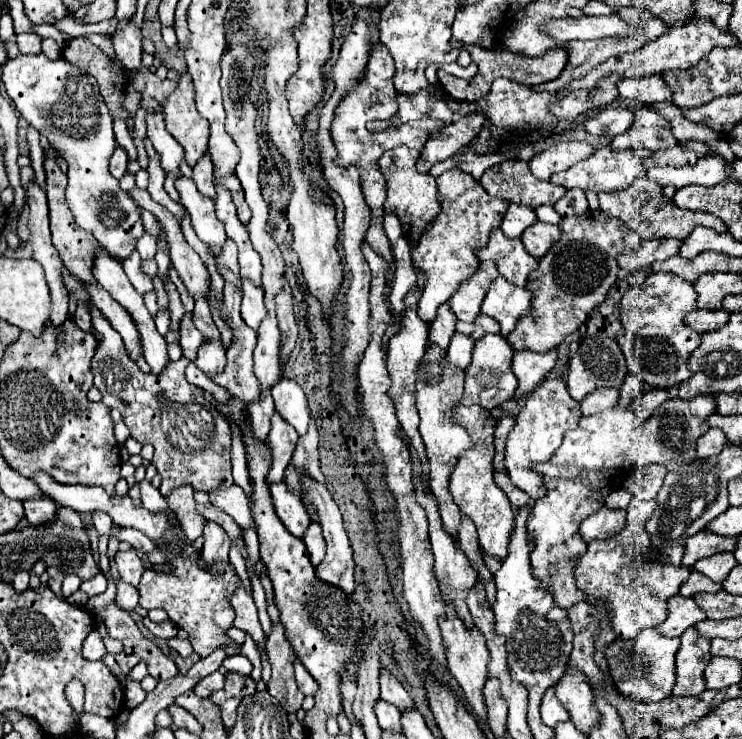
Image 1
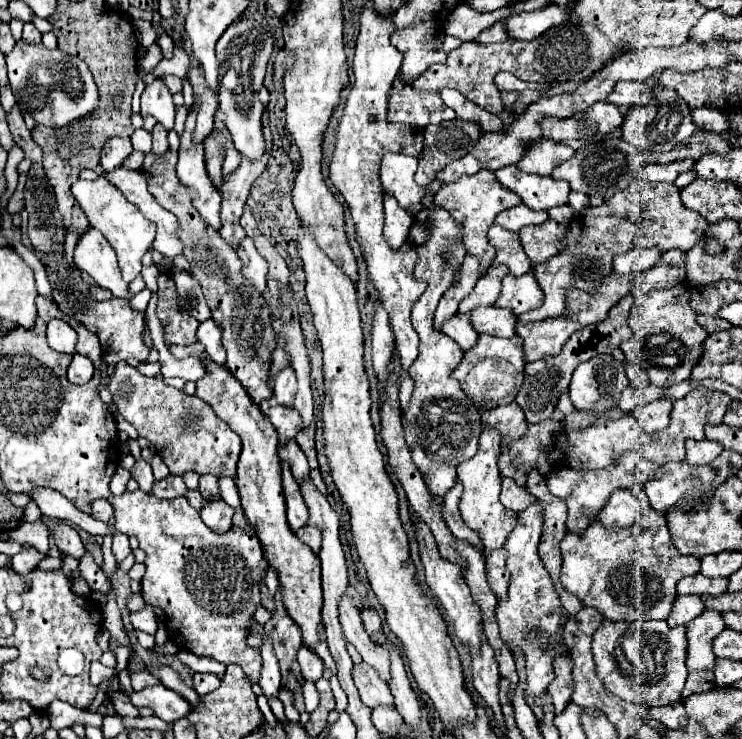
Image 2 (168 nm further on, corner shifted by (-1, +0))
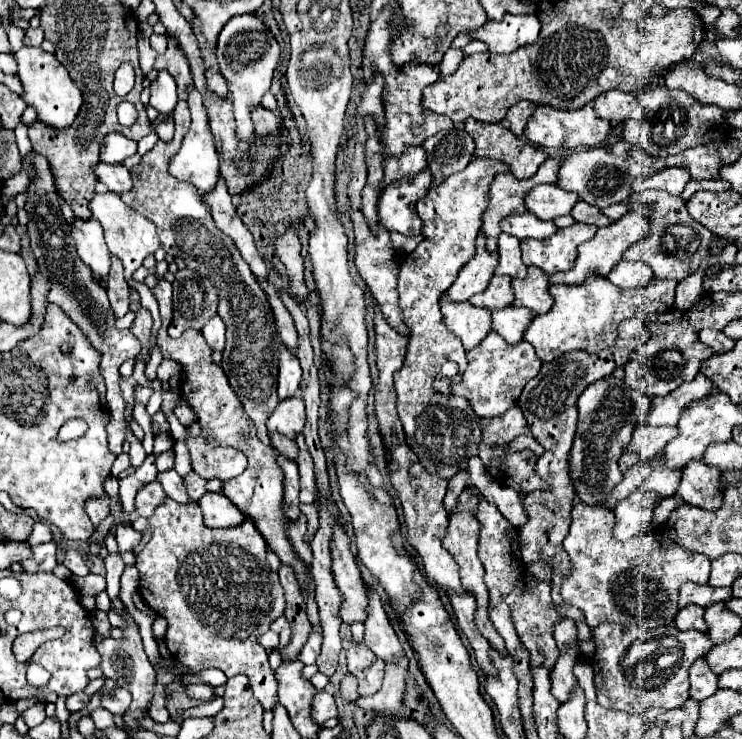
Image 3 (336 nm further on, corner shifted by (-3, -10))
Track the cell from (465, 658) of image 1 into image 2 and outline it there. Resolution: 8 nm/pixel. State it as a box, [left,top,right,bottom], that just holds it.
[412,516,482,648]

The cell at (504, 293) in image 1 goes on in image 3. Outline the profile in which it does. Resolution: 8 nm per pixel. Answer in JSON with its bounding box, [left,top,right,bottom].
[512,268,552,314]

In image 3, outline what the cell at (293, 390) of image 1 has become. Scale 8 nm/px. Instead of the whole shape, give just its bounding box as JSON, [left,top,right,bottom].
[278,346,302,400]

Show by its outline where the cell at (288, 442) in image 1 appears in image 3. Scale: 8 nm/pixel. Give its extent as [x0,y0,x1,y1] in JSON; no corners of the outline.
[266,398,306,440]

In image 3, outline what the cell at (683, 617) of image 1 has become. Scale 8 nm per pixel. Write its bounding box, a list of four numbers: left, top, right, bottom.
[674,606,706,632]

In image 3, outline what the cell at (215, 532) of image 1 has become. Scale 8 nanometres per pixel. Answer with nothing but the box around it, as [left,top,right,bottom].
[198,492,246,528]

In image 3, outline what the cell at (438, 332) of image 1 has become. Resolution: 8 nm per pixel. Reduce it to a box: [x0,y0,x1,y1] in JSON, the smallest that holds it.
[446,234,498,302]

